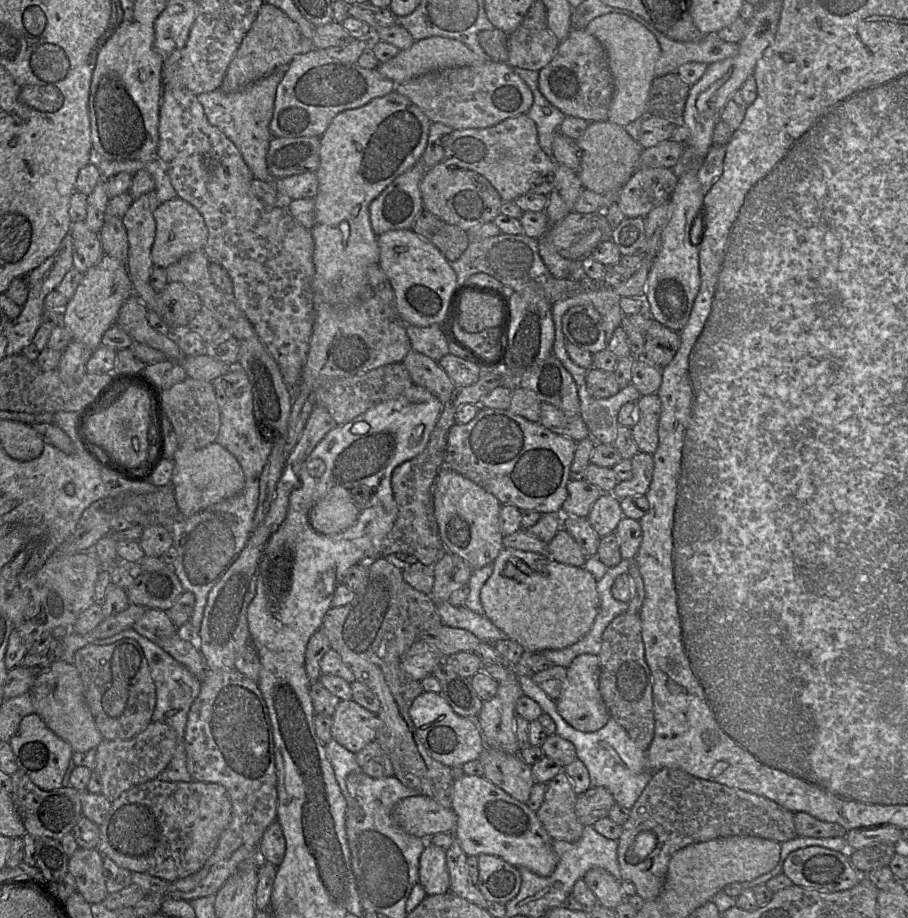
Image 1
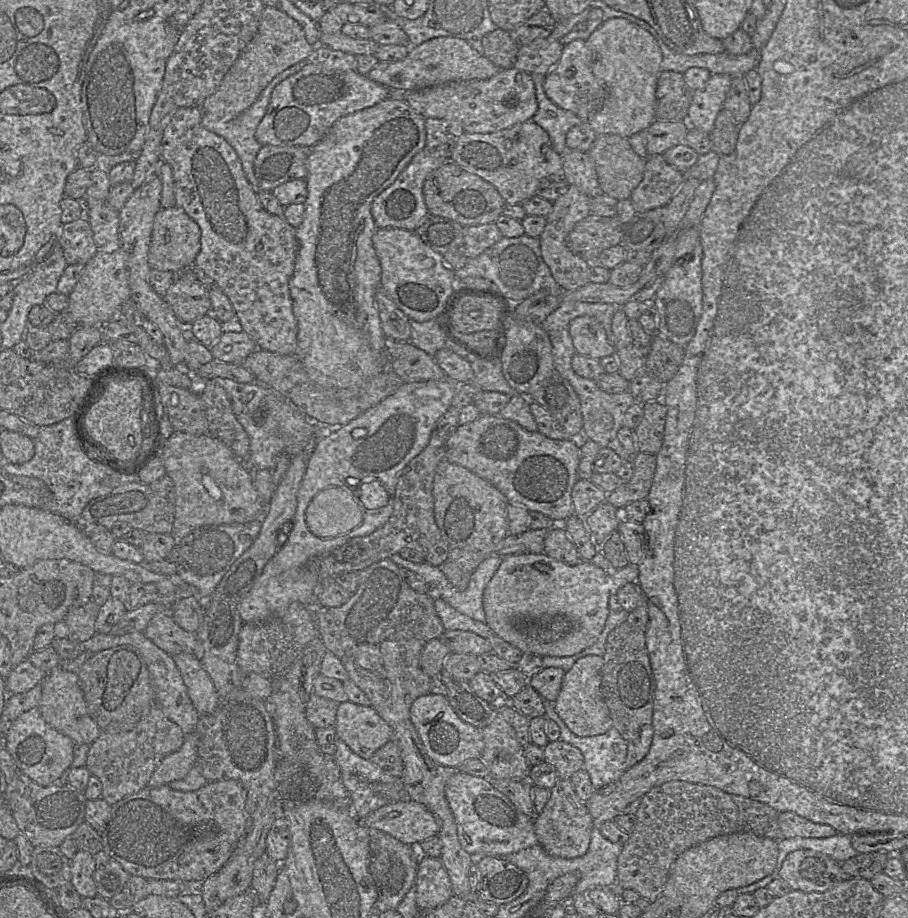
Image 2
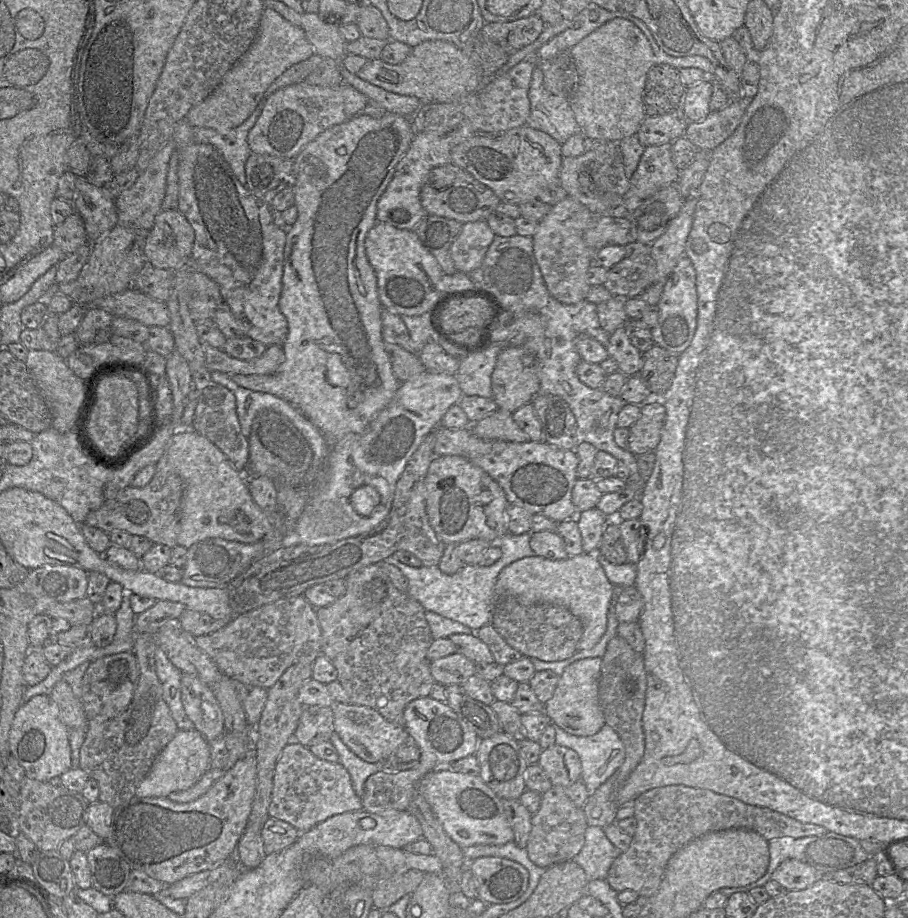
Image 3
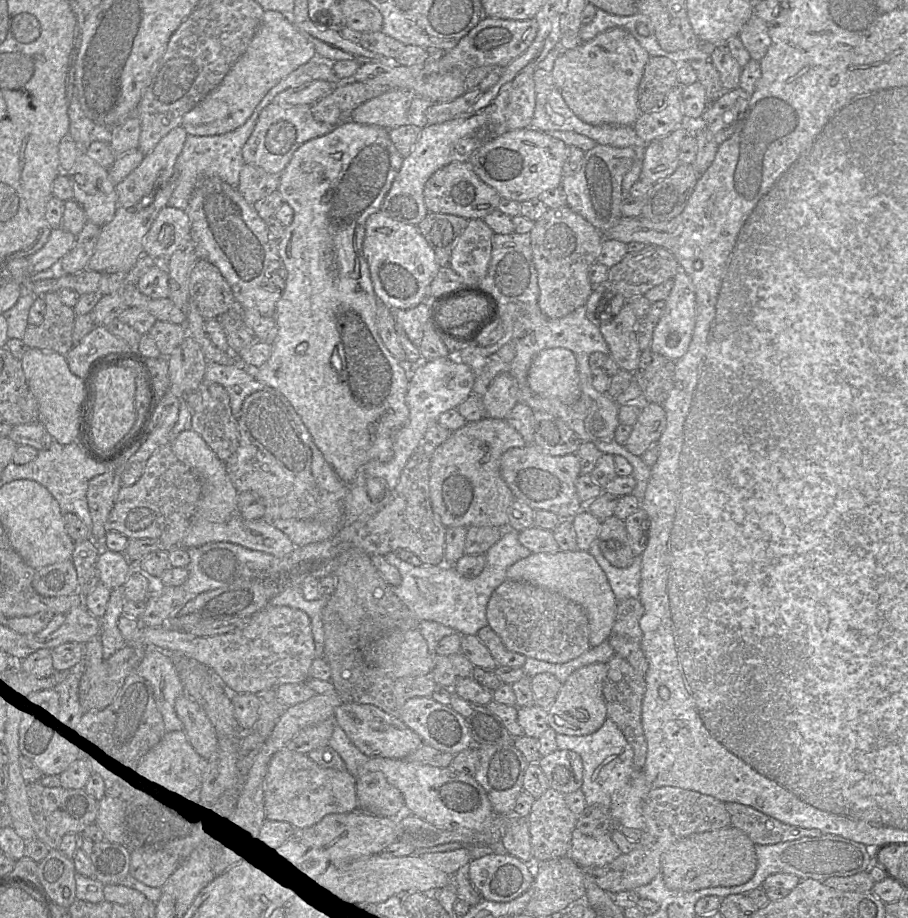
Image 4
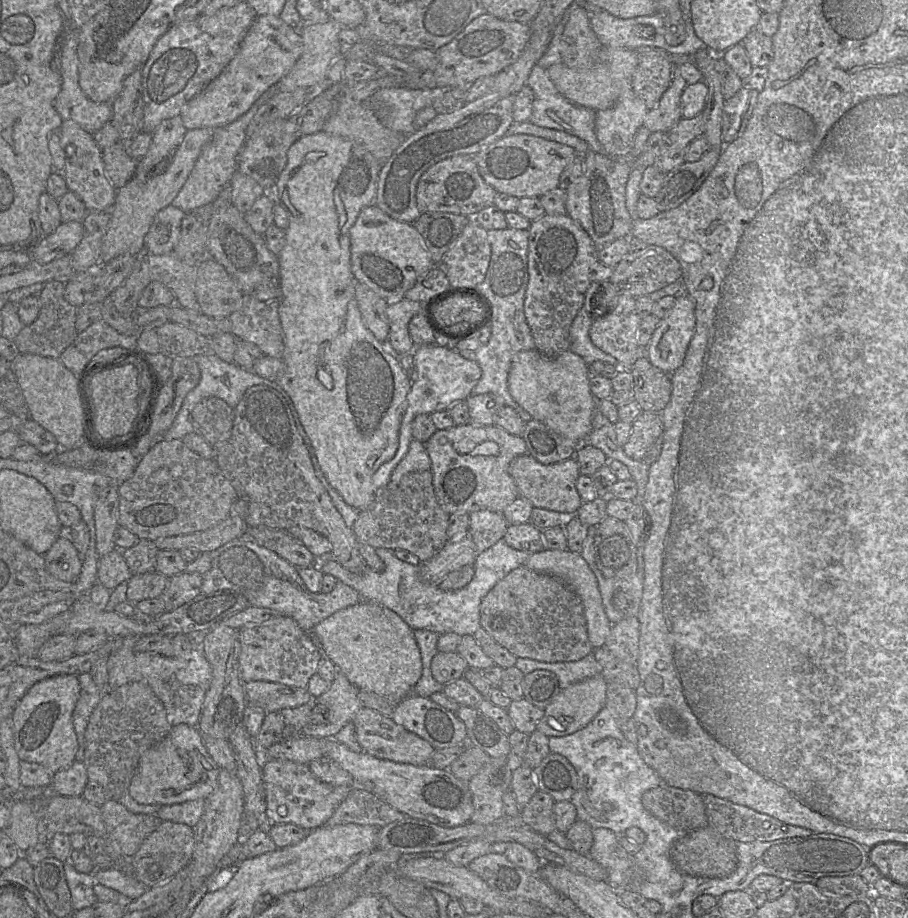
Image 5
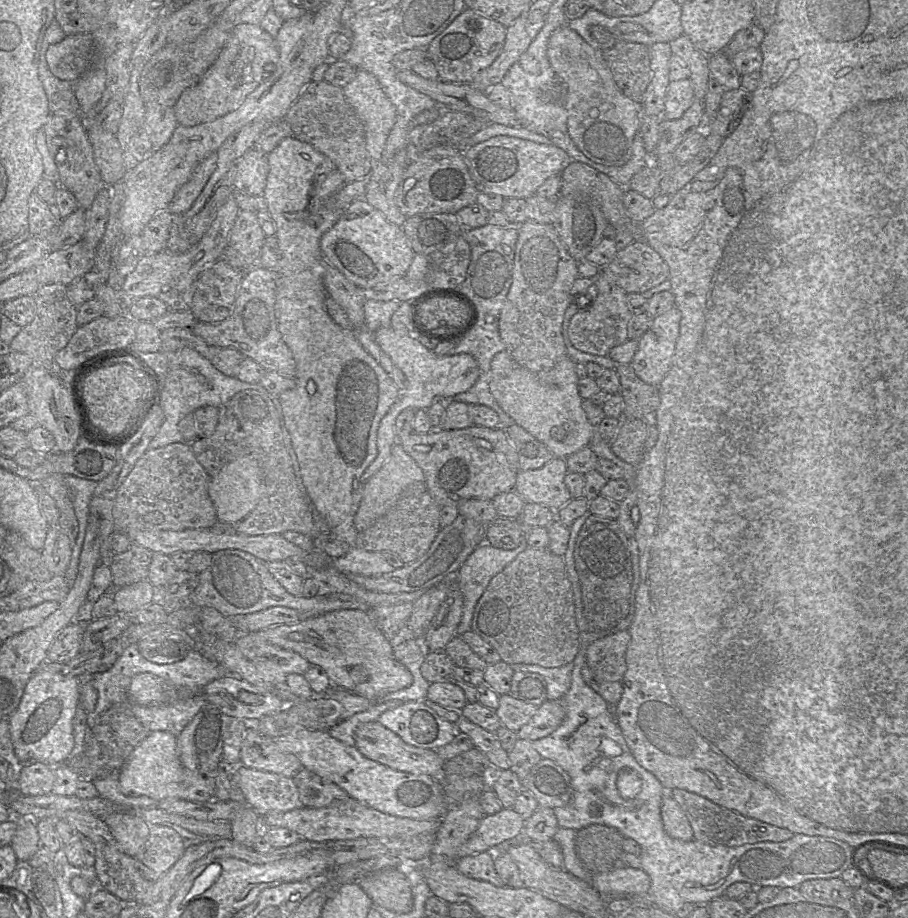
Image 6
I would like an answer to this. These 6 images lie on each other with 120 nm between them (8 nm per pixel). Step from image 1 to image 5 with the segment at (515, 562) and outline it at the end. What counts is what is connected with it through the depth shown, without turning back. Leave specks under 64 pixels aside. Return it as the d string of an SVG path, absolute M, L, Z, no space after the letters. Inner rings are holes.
M542 550L531 554L525 562L525 566L533 571L551 574L561 579L579 596L583 603L587 621L589 642L594 649L602 647L611 632L613 624L605 613L597 578L581 554L570 550Z

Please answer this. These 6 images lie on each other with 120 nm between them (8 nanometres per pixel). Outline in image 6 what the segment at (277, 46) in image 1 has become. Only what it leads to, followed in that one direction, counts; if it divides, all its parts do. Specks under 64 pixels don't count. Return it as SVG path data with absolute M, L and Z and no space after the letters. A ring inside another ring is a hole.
M238 22L215 62L196 84L181 94L174 105L178 124L194 126L236 110L261 81L275 70L278 59L275 37L260 25Z

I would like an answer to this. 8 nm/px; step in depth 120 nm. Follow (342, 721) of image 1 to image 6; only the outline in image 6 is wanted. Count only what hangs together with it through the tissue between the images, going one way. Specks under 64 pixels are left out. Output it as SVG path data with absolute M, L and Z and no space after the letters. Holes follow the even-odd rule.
M378 720L361 724L356 730L356 748L371 760L384 764L394 770L410 774L426 774L440 777L445 773L446 761L436 749L421 748L405 742L398 734L386 728Z

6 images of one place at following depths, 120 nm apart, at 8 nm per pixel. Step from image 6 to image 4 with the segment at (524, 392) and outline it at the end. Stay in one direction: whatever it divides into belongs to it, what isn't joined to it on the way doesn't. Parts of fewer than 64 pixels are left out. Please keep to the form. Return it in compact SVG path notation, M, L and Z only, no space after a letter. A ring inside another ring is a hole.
M565 348L541 350L532 360L527 383L542 397L575 403L580 396L580 378L574 354Z

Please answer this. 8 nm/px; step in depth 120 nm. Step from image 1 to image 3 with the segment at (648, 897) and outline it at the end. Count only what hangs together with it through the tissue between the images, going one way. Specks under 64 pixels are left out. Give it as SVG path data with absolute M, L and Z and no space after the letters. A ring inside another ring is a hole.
M669 785L646 791L634 801L634 817L638 824L632 842L629 848L614 860L605 880L618 893L632 890L638 895L652 898L659 889L669 860L681 847L711 832L736 828L753 829L753 807L759 806L747 805L736 798L708 789L684 785Z

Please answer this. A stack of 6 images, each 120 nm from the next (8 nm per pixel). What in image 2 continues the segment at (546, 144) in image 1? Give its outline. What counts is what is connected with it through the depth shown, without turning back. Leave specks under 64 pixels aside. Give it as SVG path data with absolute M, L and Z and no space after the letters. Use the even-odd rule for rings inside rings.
M534 74L531 77L537 101L537 111L532 121L547 132L552 148L562 155L567 150L566 133L582 120L571 111L558 107L546 96L543 89L544 75Z

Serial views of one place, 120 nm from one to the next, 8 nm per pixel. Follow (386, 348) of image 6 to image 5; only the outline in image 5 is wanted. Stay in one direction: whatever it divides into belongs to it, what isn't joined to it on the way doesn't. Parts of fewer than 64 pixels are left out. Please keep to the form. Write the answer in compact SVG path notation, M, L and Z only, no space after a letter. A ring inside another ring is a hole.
M435 344L422 345L414 348L412 356L415 365L413 382L407 395L407 410L401 422L398 450L392 460L383 463L372 475L374 499L376 492L388 486L392 472L409 450L410 443L414 439L411 429L413 419L419 414L430 415L448 410L455 403L465 401L481 376L478 364L463 358L455 349Z

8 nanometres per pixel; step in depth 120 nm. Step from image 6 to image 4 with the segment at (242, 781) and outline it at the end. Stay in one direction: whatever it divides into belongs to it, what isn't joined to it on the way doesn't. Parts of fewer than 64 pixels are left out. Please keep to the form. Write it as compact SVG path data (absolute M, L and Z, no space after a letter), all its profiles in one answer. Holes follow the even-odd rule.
M285 746L271 759L266 781L266 813L269 820L288 822L300 830L311 828L329 814L350 813L358 808L357 778L347 770L324 768L307 754Z

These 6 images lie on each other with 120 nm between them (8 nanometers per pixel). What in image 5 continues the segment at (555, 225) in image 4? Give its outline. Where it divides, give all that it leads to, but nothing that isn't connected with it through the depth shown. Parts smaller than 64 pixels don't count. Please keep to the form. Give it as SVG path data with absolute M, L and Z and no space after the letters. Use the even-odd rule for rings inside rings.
M566 213L543 214L532 221L528 231L528 285L524 314L535 350L555 358L569 349L569 327L580 310L590 284L589 267L597 262L597 247L581 226Z

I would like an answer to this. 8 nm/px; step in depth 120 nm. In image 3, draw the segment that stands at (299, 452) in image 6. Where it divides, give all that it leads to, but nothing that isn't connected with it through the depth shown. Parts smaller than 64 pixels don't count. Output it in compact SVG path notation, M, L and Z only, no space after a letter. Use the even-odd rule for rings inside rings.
M386 112L381 117L372 117L364 113L349 119L341 124L334 125L319 134L314 140L307 143L294 158L293 171L294 205L297 207L295 222L286 227L286 241L284 246L282 292L279 308L288 322L288 334L282 344L285 360L273 374L232 374L232 380L241 387L274 394L298 409L305 415L329 440L331 445L348 433L364 432L371 421L393 399L401 384L392 369L392 363L384 347L382 335L382 304L379 299L376 273L369 263L365 252L365 237L368 231L377 222L377 202L392 179L396 165L408 150L415 135L411 118L392 112Z

